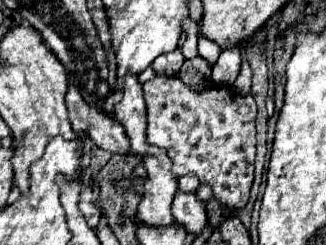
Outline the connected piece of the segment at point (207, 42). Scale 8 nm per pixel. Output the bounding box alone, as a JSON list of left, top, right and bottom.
[198,36,220,64]

